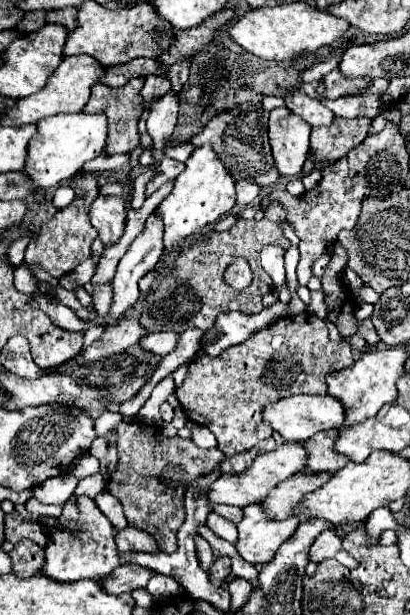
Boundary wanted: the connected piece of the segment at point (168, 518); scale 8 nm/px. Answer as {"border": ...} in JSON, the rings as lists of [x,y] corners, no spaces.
{"border":[[[125,421],[117,427],[117,453],[119,463],[107,483],[109,493],[123,503],[131,527],[149,531],[161,551],[173,553],[177,549],[177,531],[185,521],[183,501],[189,483],[219,469],[225,455],[219,449],[199,449],[191,439],[165,437],[157,429]]]}

